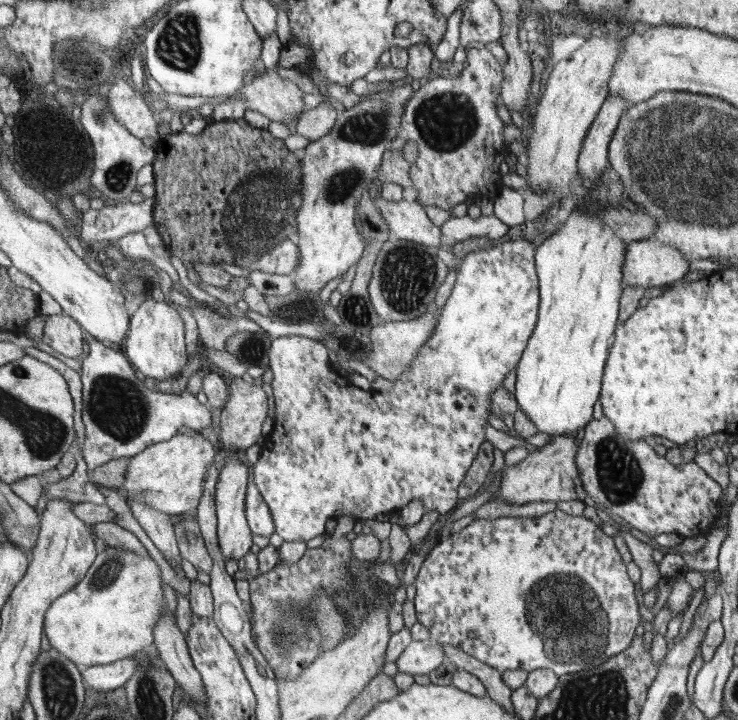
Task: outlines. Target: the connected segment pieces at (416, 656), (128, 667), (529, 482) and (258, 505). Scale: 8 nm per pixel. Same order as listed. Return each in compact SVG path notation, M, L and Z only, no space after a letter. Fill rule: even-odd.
M430 639L413 640L404 648L404 651L395 661L398 673L407 673L412 676L428 675L444 663L444 648Z
M125 658L110 664L85 667L80 670L82 680L97 691L114 690L120 688L128 680L128 676L134 673L134 668L138 666L136 662L138 660Z
M576 435L552 437L552 441L536 451L528 453L528 457L515 466L504 467L500 488L494 492L494 497L508 504L530 504L530 502L566 502L567 500L583 501L586 494L585 486L581 482L576 457L580 444L576 442Z
M252 480L249 481L249 490L246 493L246 515L253 536L268 538L276 533L276 524L269 504Z

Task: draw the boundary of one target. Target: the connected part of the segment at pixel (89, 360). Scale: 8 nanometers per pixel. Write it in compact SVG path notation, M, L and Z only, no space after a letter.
M84 332L83 341L88 344L88 356L82 362L82 422L84 423L84 449L83 459L88 469L106 465L117 459L130 459L158 442L166 442L177 435L179 428L186 426L190 431L204 430L211 424L211 414L201 397L189 394L188 390L182 390L180 395L167 394L162 390L148 389L144 387L144 378L137 378L136 367L118 347L106 346L92 335Z

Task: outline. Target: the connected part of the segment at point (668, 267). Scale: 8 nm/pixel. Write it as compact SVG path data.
M642 239L629 242L629 256L626 256L624 287L634 286L640 290L655 292L682 280L690 271L690 260L677 247L660 240Z

